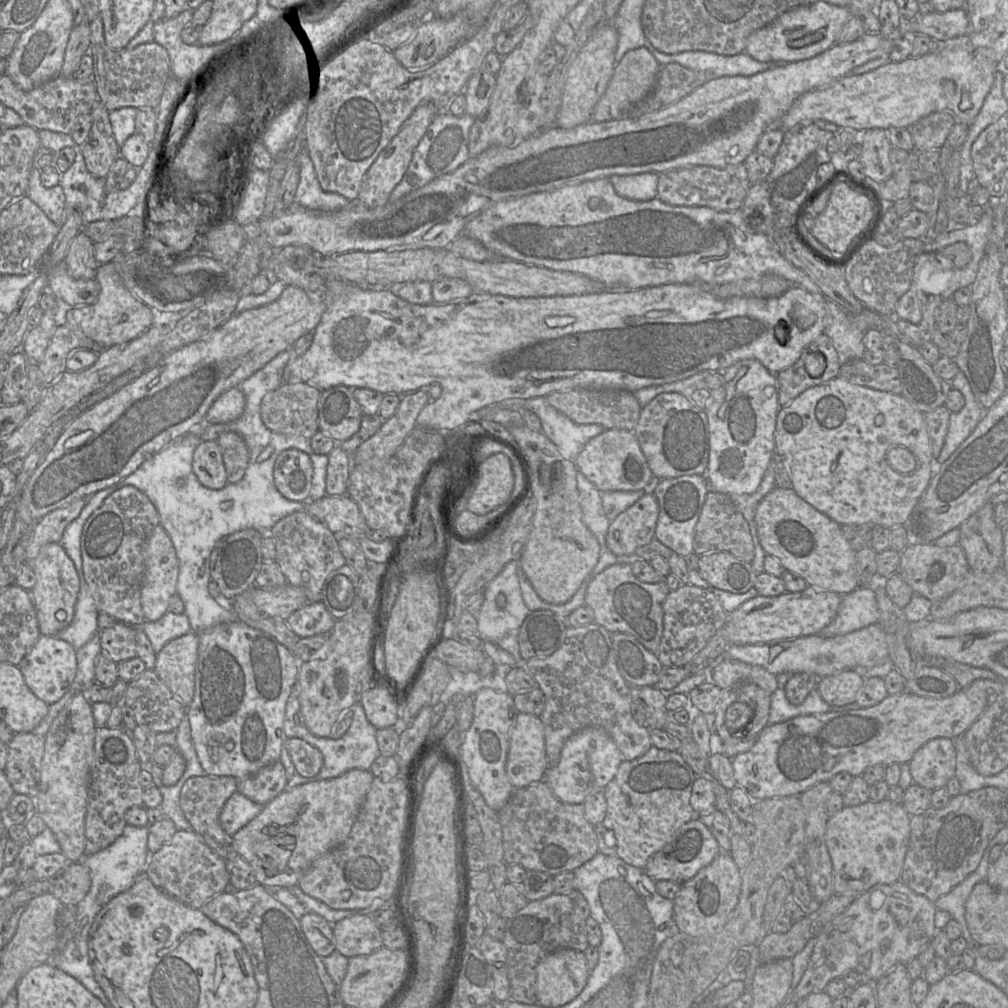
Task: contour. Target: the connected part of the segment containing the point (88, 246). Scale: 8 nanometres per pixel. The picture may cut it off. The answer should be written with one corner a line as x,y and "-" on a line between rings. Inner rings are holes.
80,232
70,243
64,262
75,279
94,279
99,263
95,259
94,243

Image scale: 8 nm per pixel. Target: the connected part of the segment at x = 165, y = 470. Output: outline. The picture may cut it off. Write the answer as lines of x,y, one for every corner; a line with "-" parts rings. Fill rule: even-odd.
292,346
291,348
277,354
264,367
259,369
252,376
242,382
239,387
244,394
246,404
243,414
237,420
226,424
207,424
201,435
201,438
194,434
187,433
180,439
169,444
160,452
147,458
144,463
128,477
124,478
113,486
96,492
87,499
86,504
81,510
79,516
65,528
62,539
60,541
67,555
74,563
76,572
80,580
80,589
75,605
74,617
67,627
56,634
58,638
65,640
75,649
79,649
84,644
86,644
95,634
97,634
97,632
100,632
97,624
99,611
96,607
94,599
90,594
82,570
81,535
83,527
91,514
102,505
107,497
125,486
133,486
137,488
138,490
143,492
149,498
151,503
155,506
159,514
159,525
161,525
170,536
179,563
176,593
183,601
185,607
184,613
175,614
171,611
167,611
159,620
153,622
145,620
140,626
140,628
150,640
153,651
158,654
169,641
186,635
190,631
194,631
195,633
200,634
218,624
239,621
237,614
232,609
228,608
225,603
217,602
215,599
213,599
208,591
208,584
211,580
210,555
215,544
223,536
249,528
258,530
262,535
269,534
271,528
279,520
294,512
305,510
305,502
297,502
286,499
275,486
273,477
274,465
278,455
284,450
294,448
306,453
310,457
313,466
313,478
309,500
320,500
327,495
326,476
329,462
328,455
319,455
314,453
311,447
310,439
308,438
305,438
303,436
287,436
271,431
265,426
261,418
262,399
269,391
277,389
282,384
282,372
289,361
291,361
295,357
299,356
294,356
-
224,432
236,432
237,434
242,436
250,452
249,464
245,471
244,477
240,482
236,484
228,483
221,490
211,490
204,487
195,475
193,471
193,455
201,441
216,441
218,437

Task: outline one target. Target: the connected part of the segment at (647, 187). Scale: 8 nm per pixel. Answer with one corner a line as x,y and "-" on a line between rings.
646,172
632,175
613,175
609,179
615,191
624,198
647,201
658,196
658,173

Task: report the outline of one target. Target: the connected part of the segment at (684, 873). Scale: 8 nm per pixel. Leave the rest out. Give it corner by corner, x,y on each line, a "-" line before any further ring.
695,817
675,833
670,843
649,859
643,870
654,881
668,880
683,884
709,865
720,852
716,838
700,818

